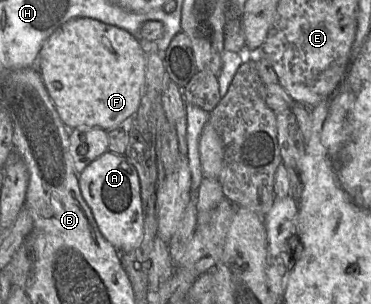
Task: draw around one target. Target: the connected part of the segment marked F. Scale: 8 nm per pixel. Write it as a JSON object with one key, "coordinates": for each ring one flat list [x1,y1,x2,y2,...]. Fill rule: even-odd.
{"coordinates":[[77,18,60,26,42,45,36,67,62,122,69,128,90,126,106,131,128,122,136,115,145,81,147,54,128,31,91,18]]}

